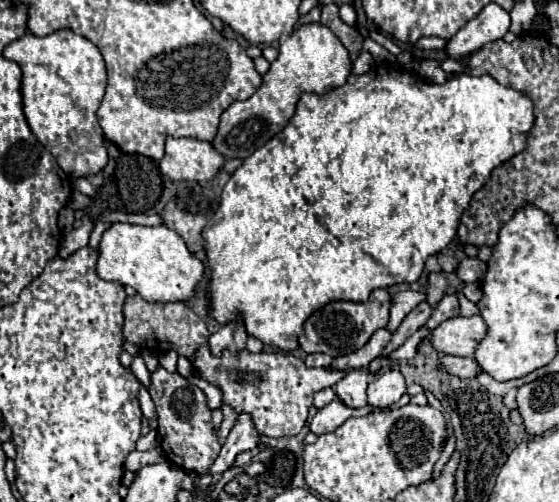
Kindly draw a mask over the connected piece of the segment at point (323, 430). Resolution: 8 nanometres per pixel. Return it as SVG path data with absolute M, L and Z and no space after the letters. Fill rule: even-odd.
M334 400L328 406L318 410L318 414L310 422L310 430L318 436L328 434L328 432L334 432L338 426L342 426L350 416L365 416L375 412L376 409L369 404L359 409L348 408L340 400Z

